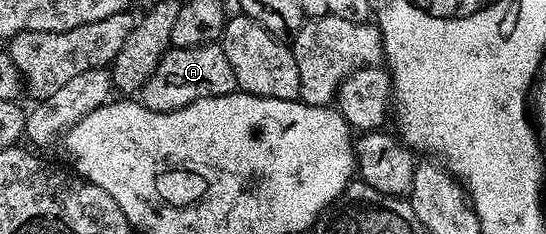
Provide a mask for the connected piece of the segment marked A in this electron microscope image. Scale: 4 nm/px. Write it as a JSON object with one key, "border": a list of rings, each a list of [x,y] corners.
{"border":[[[220,42],[204,43],[201,47],[173,47],[166,51],[148,81],[142,85],[139,99],[152,111],[174,111],[194,103],[196,99],[205,99],[209,95],[232,95],[237,90],[235,69],[231,69],[231,61],[227,61],[227,53],[223,53]]]}

